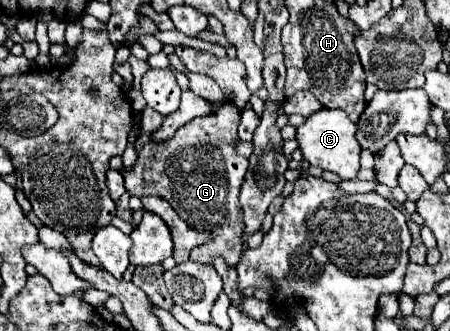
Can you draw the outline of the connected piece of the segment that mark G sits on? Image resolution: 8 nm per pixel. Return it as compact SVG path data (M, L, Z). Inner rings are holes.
M209 102L211 104L211 114L193 118L187 122L183 128L179 128L173 138L153 144L149 142L139 154L137 154L137 164L131 172L125 174L125 188L131 192L131 196L143 198L143 196L159 196L167 200L173 210L191 226L197 230L211 230L213 240L205 246L199 246L191 252L193 260L201 262L211 262L215 256L223 256L227 264L235 266L241 256L243 256L243 240L241 240L241 204L237 200L239 188L243 184L243 176L247 172L247 158L237 154L235 144L237 144L237 126L239 126L239 110L229 104L229 102Z

